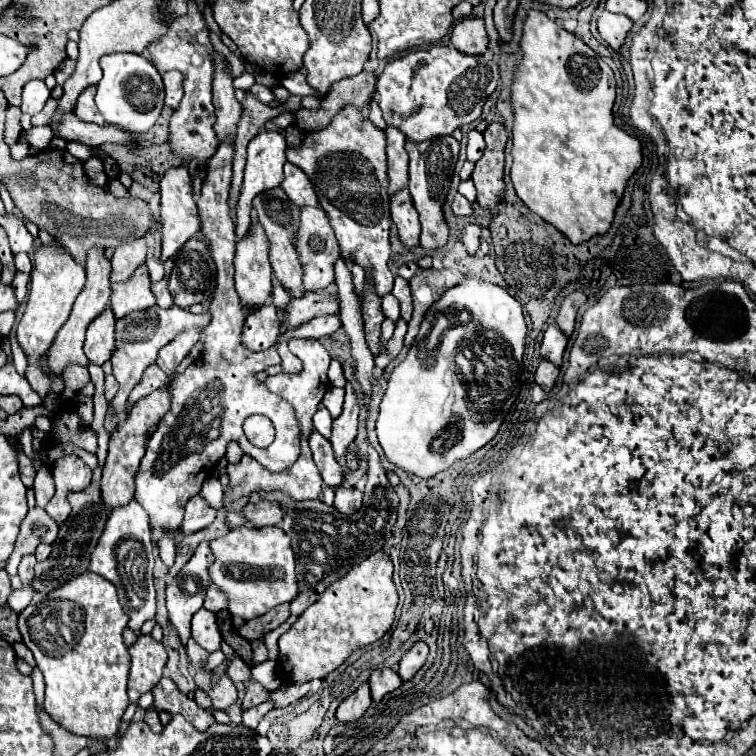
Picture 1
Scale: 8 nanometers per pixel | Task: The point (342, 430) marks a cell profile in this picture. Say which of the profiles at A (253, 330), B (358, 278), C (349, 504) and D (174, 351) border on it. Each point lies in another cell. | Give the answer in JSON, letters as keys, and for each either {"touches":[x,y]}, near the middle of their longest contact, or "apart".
{"A":"apart","B":"apart","C":"apart","D":"apart"}

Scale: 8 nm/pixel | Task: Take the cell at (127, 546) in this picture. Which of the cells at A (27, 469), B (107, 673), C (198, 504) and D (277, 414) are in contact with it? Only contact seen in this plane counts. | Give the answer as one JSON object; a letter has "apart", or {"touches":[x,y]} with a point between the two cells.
{"A":"apart","B":{"touches":[116,592]},"C":"apart","D":{"touches":[145,511]}}

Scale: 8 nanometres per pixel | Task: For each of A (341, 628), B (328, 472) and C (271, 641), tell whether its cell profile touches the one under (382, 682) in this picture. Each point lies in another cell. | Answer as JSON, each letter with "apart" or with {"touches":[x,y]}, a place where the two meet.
{"A":"apart","B":"apart","C":"apart"}

